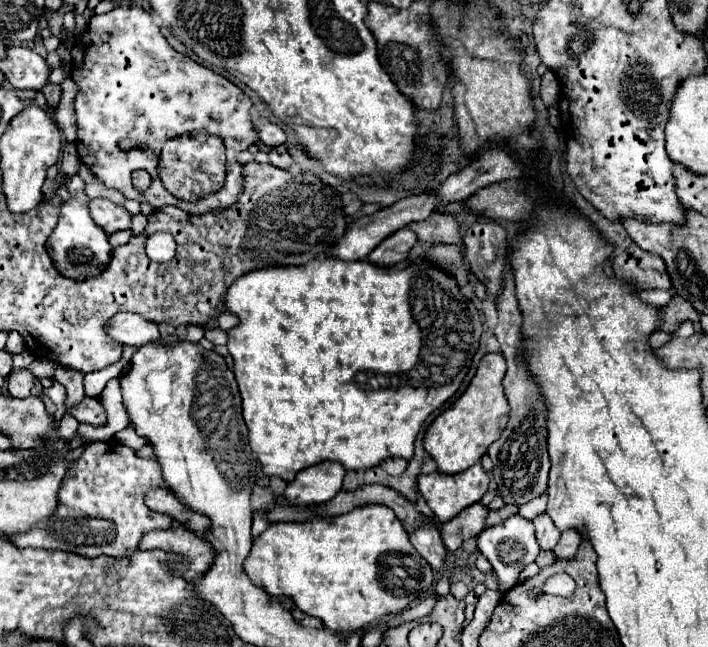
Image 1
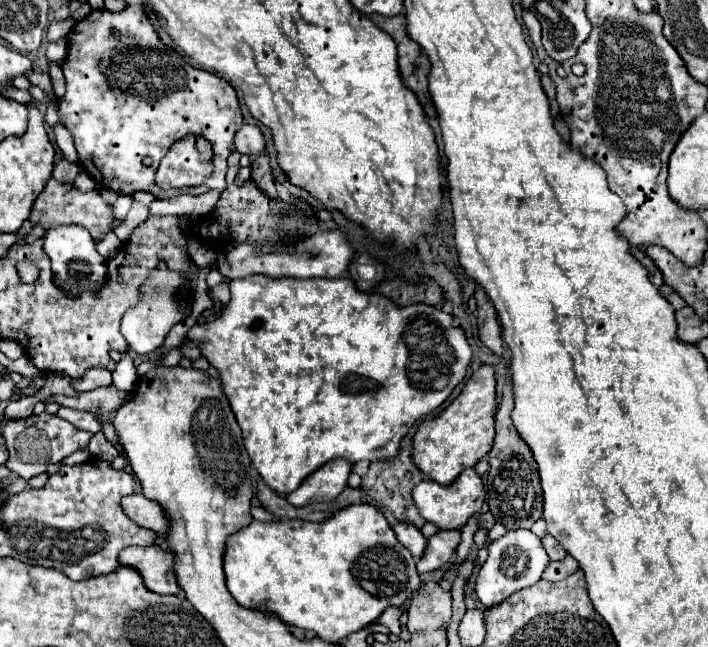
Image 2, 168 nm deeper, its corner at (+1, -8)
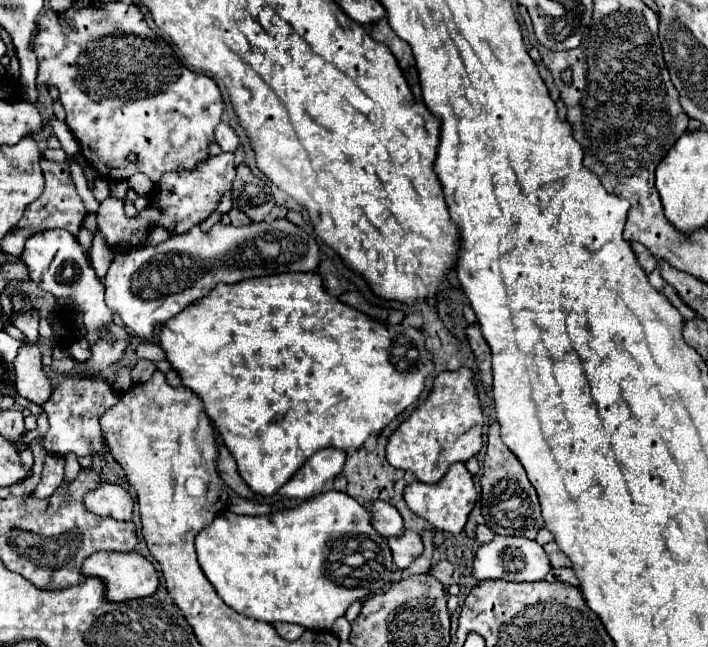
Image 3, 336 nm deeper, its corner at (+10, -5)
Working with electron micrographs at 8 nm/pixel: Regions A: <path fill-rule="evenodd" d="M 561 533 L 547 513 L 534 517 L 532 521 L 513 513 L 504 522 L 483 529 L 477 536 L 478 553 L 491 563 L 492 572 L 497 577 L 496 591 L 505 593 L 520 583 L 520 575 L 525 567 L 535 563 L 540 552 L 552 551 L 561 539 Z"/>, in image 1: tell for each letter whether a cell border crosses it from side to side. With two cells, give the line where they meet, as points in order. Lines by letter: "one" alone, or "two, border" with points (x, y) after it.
A: two, border (532, 521), (531, 524), (535, 530), (536, 541), (542, 551)

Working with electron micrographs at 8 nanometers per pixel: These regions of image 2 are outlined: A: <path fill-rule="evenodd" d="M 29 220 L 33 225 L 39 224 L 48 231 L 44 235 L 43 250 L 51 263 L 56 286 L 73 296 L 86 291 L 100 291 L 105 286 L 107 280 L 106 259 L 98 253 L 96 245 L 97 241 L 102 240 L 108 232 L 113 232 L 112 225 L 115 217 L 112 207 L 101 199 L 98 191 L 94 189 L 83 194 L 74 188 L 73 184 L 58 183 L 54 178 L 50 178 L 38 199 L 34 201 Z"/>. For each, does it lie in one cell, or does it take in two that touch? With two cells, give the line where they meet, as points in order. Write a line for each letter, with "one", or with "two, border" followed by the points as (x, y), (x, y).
A: two, border (47, 229), (67, 223), (78, 224), (83, 226), (96, 241)

